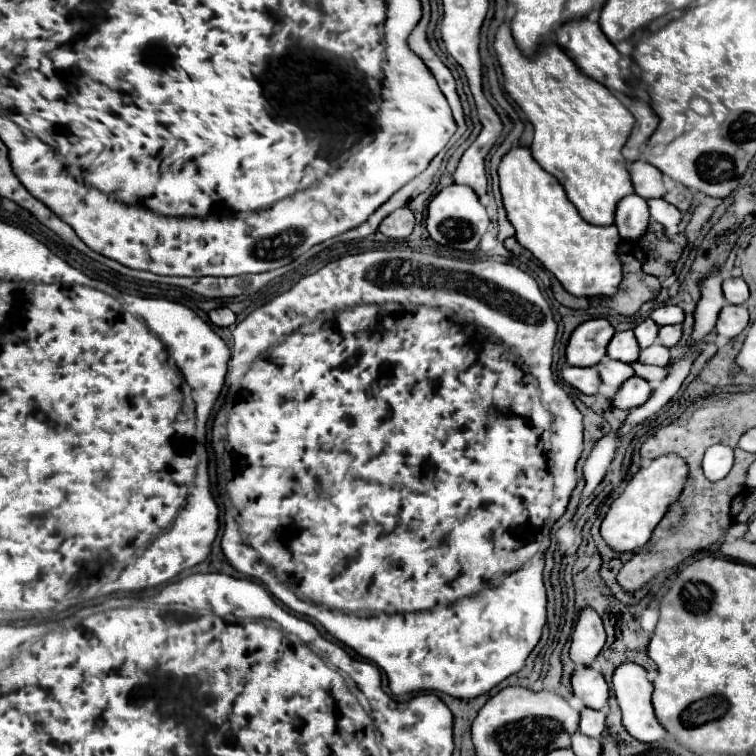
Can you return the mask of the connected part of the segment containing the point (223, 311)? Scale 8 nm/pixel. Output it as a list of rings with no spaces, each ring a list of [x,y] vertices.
[[[219,307],[219,309],[213,309],[209,311],[209,319],[213,325],[217,327],[229,327],[235,323],[235,313],[229,309],[229,307]]]

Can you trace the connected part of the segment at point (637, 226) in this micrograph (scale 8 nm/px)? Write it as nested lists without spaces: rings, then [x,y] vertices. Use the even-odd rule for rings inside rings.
[[[633,193],[619,201],[615,211],[615,225],[623,239],[639,239],[645,233],[649,219],[647,201],[643,197]]]

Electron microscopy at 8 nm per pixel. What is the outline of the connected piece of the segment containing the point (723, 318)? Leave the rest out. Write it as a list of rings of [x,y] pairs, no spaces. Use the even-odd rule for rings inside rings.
[[[725,305],[719,311],[715,331],[723,339],[733,339],[747,327],[747,323],[749,323],[747,305]]]

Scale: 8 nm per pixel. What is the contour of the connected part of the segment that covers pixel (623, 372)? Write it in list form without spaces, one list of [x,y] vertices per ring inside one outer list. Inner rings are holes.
[[[603,357],[603,359],[597,363],[597,369],[599,369],[599,377],[601,377],[599,391],[601,391],[603,395],[615,393],[615,389],[619,389],[621,381],[625,381],[627,377],[633,377],[633,369],[631,369],[627,363],[613,361],[613,359],[609,359],[609,357]]]

